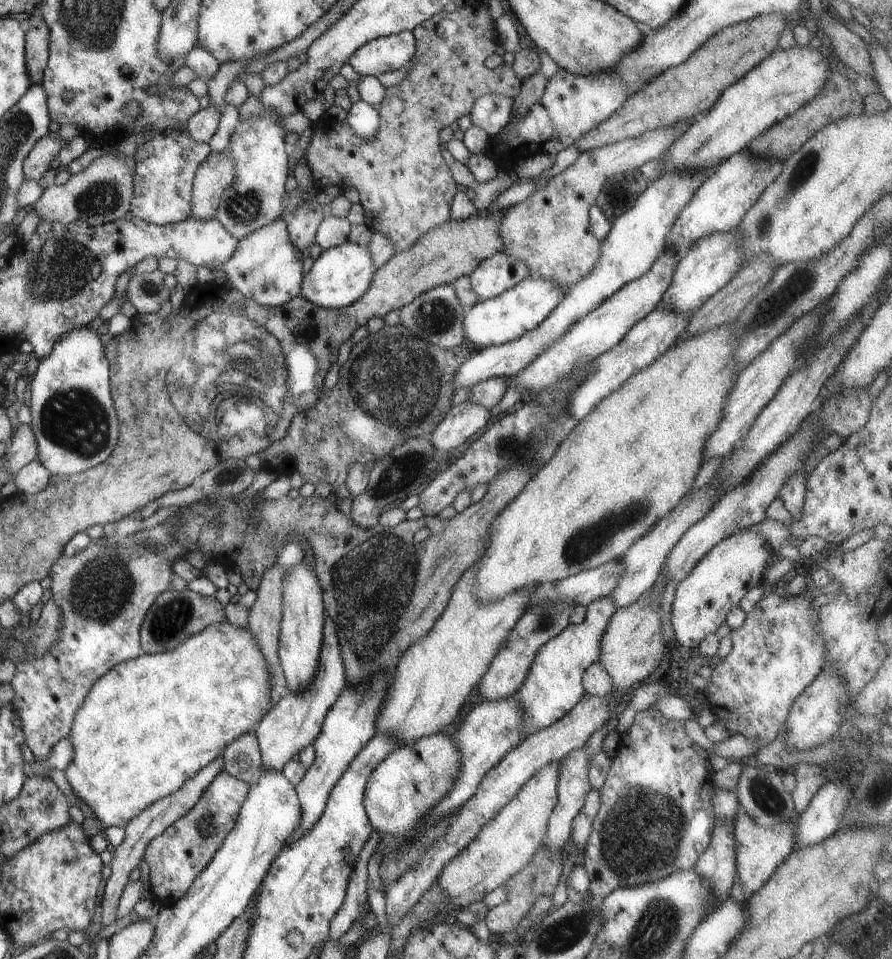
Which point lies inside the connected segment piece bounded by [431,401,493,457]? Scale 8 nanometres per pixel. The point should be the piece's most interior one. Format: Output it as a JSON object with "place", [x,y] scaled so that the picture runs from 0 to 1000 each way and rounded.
{"place":[519,438]}

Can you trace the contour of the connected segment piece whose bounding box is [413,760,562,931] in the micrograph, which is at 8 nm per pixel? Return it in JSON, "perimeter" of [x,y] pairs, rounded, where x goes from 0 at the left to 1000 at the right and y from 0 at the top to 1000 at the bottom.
{"perimeter":[[[619,794],[603,802],[578,830],[538,864],[531,876],[500,900],[490,918],[501,932],[497,947],[487,958],[470,962],[463,971],[491,960],[508,959],[516,949],[540,940],[548,930],[563,924],[598,896],[600,888],[609,881],[617,850],[626,836],[624,818],[629,795]]]}

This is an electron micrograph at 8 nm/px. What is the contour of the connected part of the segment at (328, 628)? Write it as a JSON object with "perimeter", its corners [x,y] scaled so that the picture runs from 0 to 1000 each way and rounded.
{"perimeter":[[[365,641],[362,651],[360,685],[351,712],[339,723],[320,722],[286,759],[293,782],[293,803],[315,804],[330,786],[336,786],[358,766],[365,743],[389,714],[387,694],[382,685],[380,665],[374,648]]]}

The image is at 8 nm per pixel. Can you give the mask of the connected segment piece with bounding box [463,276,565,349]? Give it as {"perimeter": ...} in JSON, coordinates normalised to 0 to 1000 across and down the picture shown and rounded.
{"perimeter":[[[590,289],[562,308],[538,313],[520,328],[521,353],[531,358],[535,364],[562,360],[583,352],[590,345],[601,342],[626,319],[633,302],[619,291],[612,289]]]}

